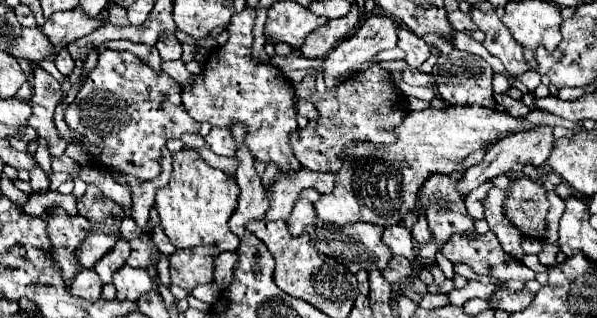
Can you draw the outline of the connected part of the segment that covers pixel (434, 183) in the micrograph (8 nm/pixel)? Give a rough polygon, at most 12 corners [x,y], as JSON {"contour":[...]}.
{"contour":[[432,173],[420,187],[418,213],[434,243],[420,245],[420,265],[452,233],[474,229],[458,181]]}

